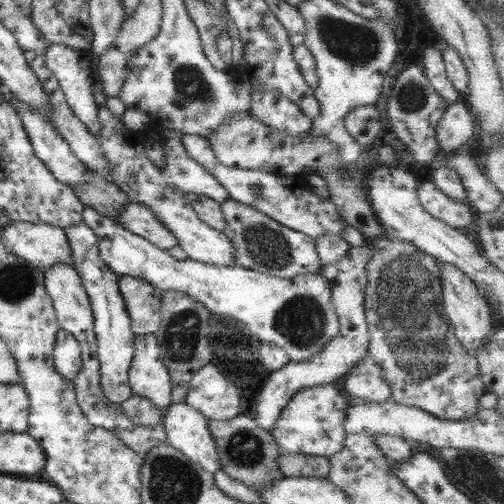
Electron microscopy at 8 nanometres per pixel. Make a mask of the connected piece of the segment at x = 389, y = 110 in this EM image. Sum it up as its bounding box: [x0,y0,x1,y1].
[386,64,448,164]

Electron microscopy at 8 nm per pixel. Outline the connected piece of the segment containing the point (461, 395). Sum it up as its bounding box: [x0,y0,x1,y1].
[365,238,483,420]

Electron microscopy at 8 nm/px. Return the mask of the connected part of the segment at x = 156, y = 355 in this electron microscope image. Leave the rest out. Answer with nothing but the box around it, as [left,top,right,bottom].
[128,334,172,410]

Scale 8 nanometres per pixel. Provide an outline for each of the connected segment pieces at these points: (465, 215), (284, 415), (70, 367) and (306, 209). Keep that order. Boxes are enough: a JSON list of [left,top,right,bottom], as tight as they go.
[[417,181,476,228],[271,384,346,459],[54,329,82,381],[181,133,345,239]]

